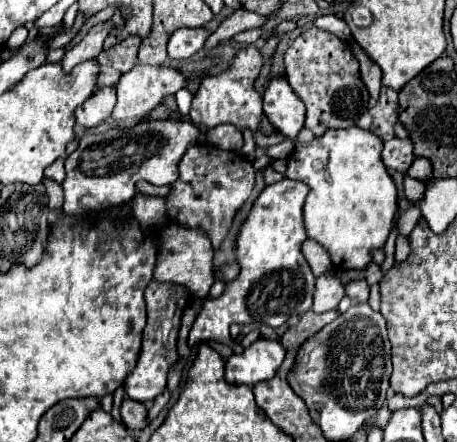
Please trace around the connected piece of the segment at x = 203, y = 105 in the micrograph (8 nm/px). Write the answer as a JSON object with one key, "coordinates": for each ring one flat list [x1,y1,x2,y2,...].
{"coordinates":[[243,48,237,52,233,66,217,76,205,76,201,82,199,92,193,96,193,106,191,106,191,120,195,124,203,124,207,128,213,128,217,124,235,124,243,126,249,130,255,130,259,126,259,120,263,118,263,108,261,108,261,96,255,92,253,82,259,76,261,70,261,54,257,48]]}

